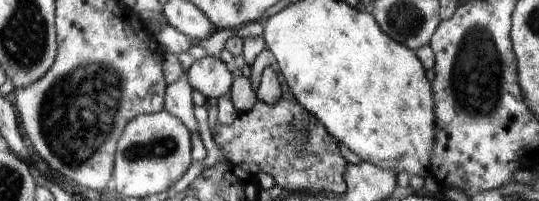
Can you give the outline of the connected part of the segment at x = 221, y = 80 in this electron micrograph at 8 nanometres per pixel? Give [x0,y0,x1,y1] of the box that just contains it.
[186,56,233,98]

